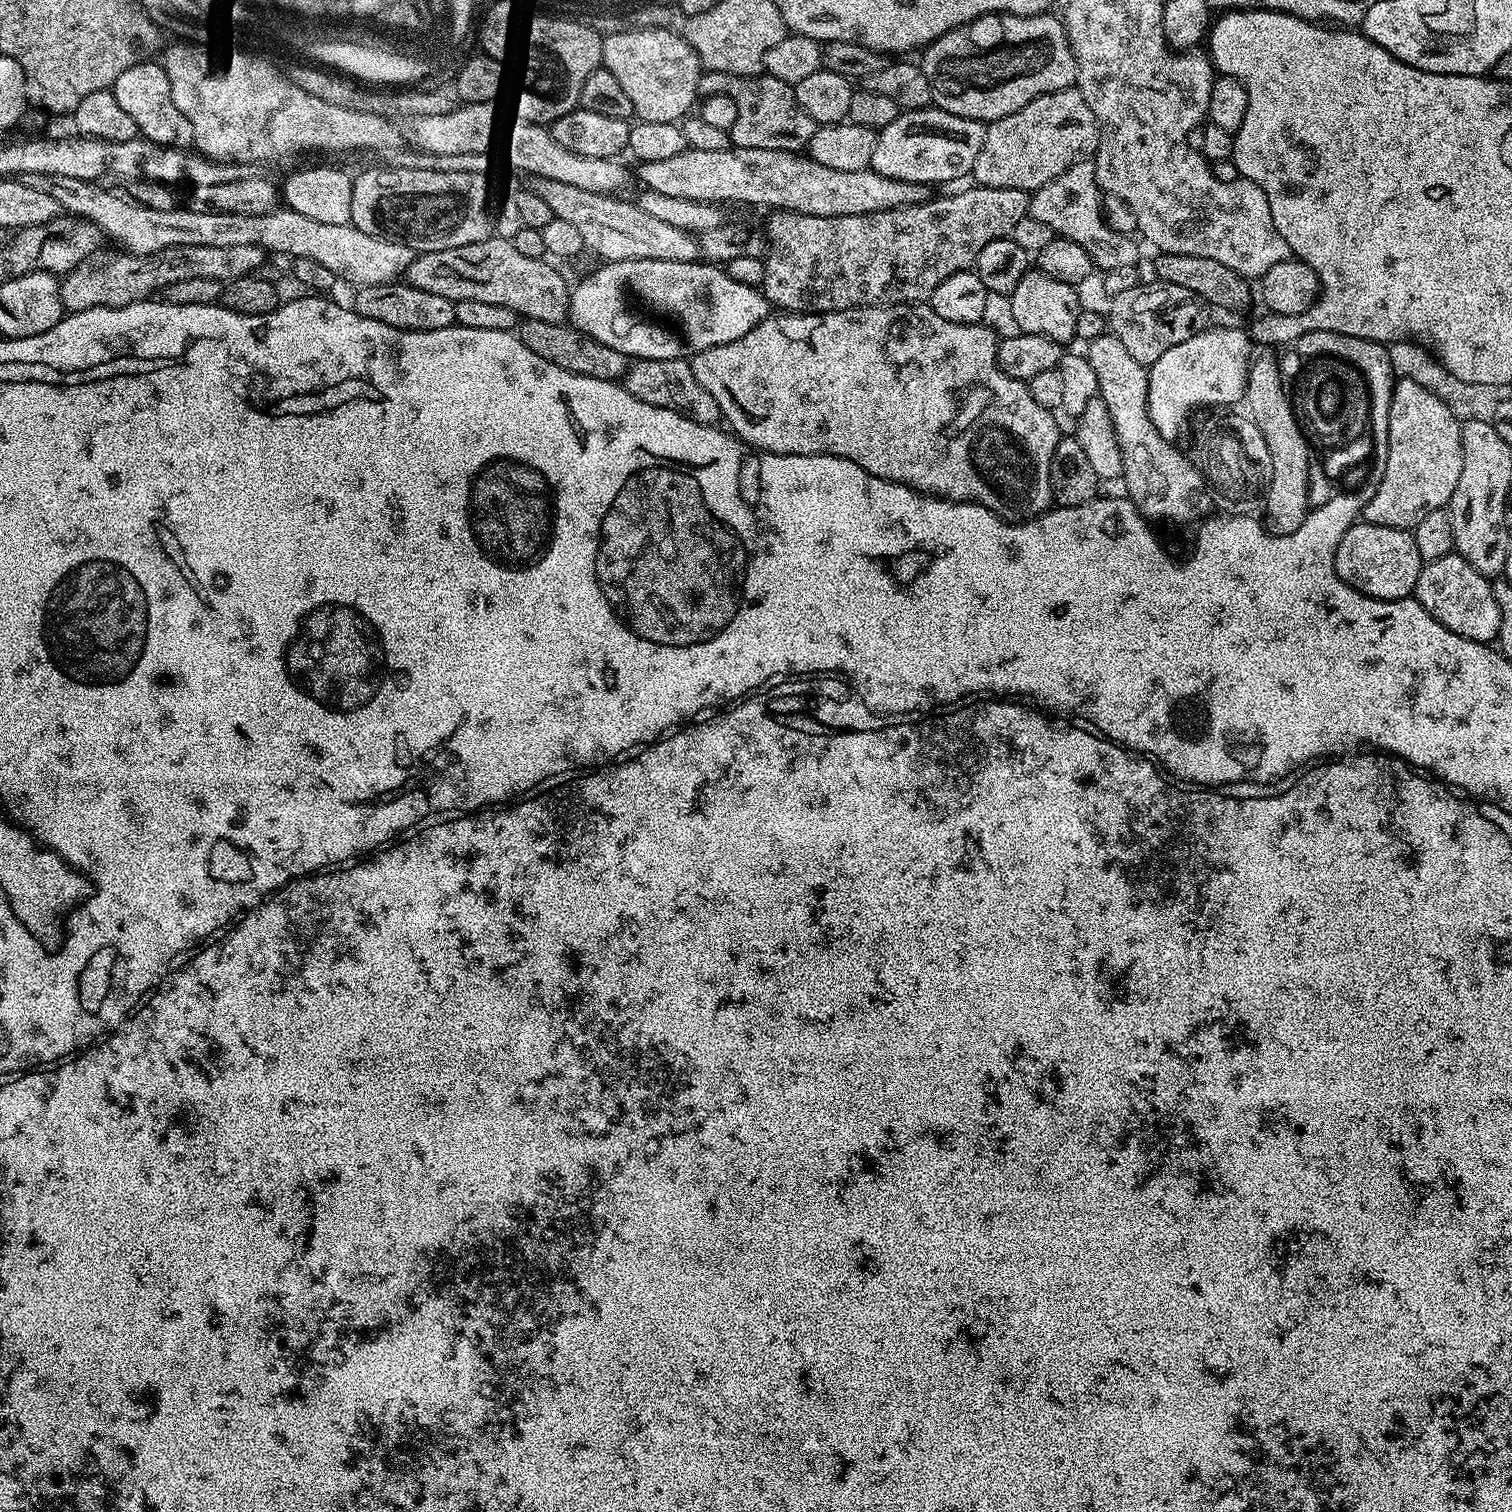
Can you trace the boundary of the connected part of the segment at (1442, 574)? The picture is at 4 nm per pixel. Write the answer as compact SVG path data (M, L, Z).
M1456 551L1427 561L1421 567L1414 598L1446 630L1454 630L1462 638L1491 645L1500 635L1500 611L1494 602L1492 580L1484 576Z

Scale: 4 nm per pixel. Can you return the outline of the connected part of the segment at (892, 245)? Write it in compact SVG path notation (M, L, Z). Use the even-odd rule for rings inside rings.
M971 187L953 196L930 198L925 204L874 214L818 218L797 212L773 211L768 220L768 256L763 257L765 298L773 309L788 314L841 312L847 308L931 301L934 290L938 290L950 274L967 272L975 265L978 250L982 250L986 242L1011 237L1014 226L1028 215L1030 196L1027 192Z

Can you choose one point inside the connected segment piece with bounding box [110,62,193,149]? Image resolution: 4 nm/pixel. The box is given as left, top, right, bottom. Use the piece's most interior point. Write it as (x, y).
(143, 91)

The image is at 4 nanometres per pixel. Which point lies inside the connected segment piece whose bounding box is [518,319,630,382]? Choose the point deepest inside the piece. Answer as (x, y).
(565, 347)

